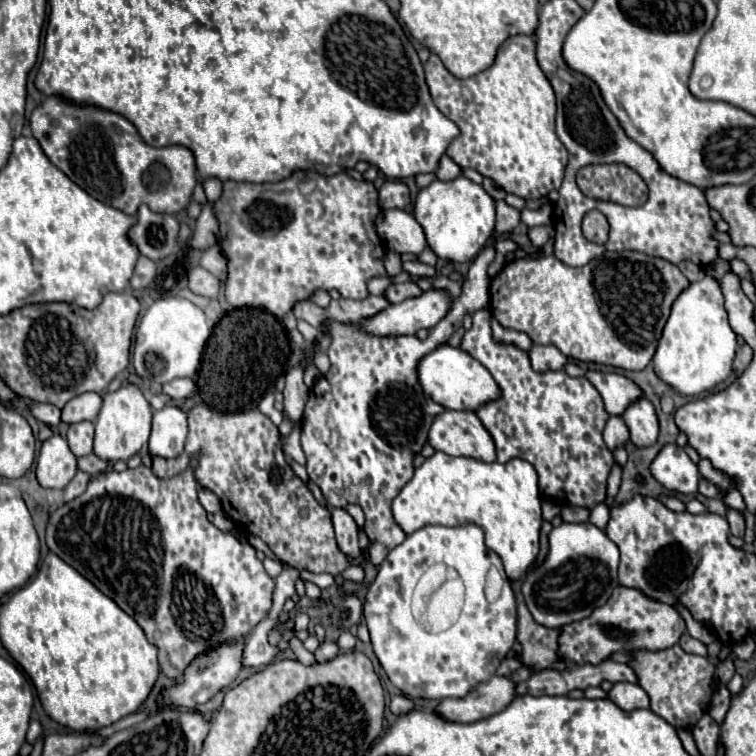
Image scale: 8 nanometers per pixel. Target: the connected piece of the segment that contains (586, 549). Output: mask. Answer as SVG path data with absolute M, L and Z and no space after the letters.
M562 523L548 535L550 551L544 563L534 565L522 581L524 603L534 621L544 627L562 627L586 619L598 605L604 605L618 585L618 547L592 523Z

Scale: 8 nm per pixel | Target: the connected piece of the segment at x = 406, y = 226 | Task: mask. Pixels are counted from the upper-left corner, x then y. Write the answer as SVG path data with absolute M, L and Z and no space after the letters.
M384 209L374 221L378 237L386 243L388 249L398 253L418 255L426 247L426 237L418 221L402 209Z

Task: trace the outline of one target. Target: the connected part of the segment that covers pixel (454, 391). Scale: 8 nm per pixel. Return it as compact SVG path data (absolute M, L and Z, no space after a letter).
M440 345L418 361L418 381L424 393L446 409L476 411L480 405L500 397L500 389L488 369L468 353L450 345Z

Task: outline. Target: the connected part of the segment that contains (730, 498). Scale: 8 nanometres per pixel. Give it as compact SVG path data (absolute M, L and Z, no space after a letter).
M730 489L730 491L726 491L724 503L726 503L726 507L740 509L740 511L746 507L746 503L744 503L744 497L742 497L742 493L738 493L738 489Z

